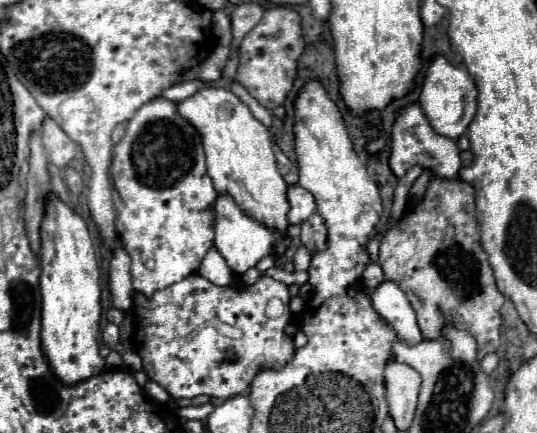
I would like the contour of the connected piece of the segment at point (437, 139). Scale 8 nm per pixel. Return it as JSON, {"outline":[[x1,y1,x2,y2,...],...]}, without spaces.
{"outline":[[408,105,406,109,400,111,400,117,394,123,392,129,392,155,390,155,390,167,394,175,400,179,410,167,420,165,422,169,434,173,436,177,446,177,446,179,456,179,458,169,462,167,460,163,460,149,456,141,438,135,428,119,424,117,422,109,418,105]]}

